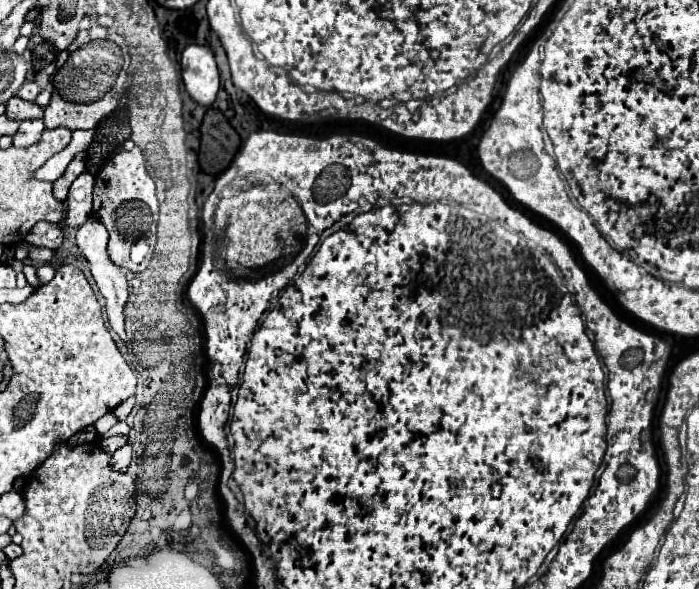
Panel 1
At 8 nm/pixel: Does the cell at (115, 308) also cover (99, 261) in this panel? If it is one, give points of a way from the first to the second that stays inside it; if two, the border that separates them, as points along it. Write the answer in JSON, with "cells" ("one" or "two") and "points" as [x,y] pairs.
{"cells":"one","points":[[109,285]]}

